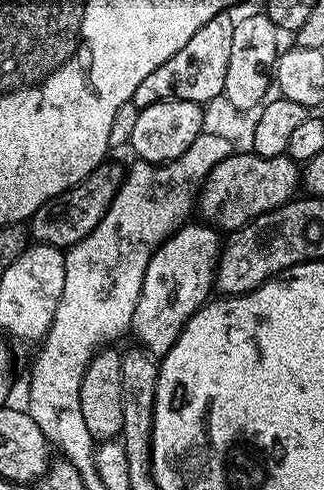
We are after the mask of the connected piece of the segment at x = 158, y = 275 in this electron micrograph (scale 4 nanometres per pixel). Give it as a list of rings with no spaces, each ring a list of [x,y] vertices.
[[[193,221],[178,226],[153,251],[145,269],[131,332],[137,336],[136,341],[153,356],[164,356],[167,353],[181,335],[189,317],[210,301],[215,290],[215,275],[221,262],[223,238],[220,238],[222,235],[212,225],[204,221]]]

